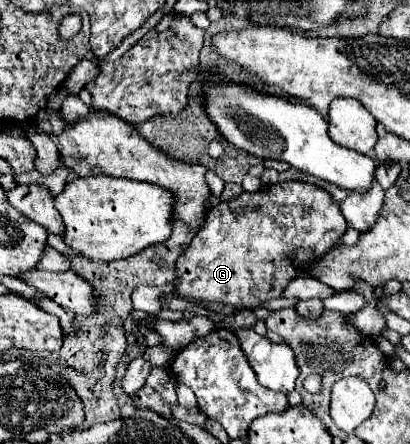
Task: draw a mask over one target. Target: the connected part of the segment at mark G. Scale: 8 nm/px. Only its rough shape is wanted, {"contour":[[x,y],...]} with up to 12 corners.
{"contour":[[313,184],[219,202],[175,280],[187,300],[255,308],[339,244]]}

